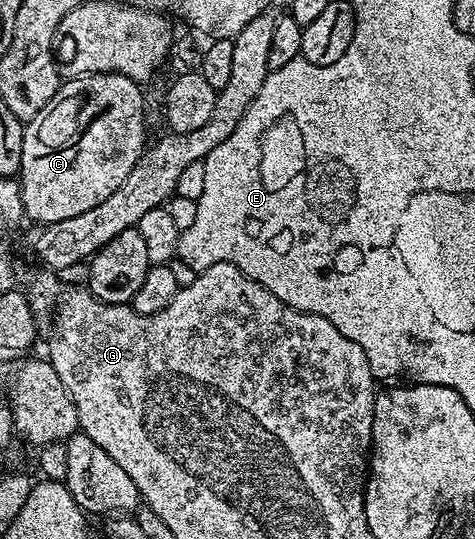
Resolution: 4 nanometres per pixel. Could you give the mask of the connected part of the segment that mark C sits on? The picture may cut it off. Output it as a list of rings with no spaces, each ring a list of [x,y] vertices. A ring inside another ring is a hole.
[[[90,73],[88,77],[75,77],[66,80],[58,89],[57,94],[47,103],[47,107],[39,115],[32,117],[25,125],[23,135],[23,163],[19,174],[19,184],[21,186],[21,198],[23,199],[23,213],[37,225],[47,223],[59,223],[59,219],[72,219],[75,215],[83,215],[83,211],[91,211],[91,207],[99,207],[103,199],[119,191],[131,175],[135,163],[139,163],[141,154],[147,148],[145,141],[145,97],[141,94],[142,86],[138,82],[132,81],[129,77],[124,77],[118,73]]]

